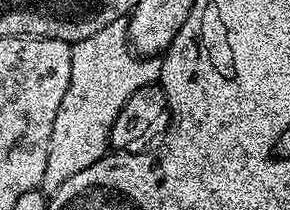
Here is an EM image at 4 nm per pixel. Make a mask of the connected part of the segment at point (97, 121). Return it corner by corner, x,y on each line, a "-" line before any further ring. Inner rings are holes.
124,19
114,21
106,25
106,29
98,29
98,33
72,44
70,85
66,88
66,97
62,97
62,105
58,105
58,117
54,117
54,129
50,129
50,149
46,153
46,173
42,184
45,192
58,190
66,180
74,177
74,173
90,169
94,161
109,154
114,117
122,113
122,105
130,101
130,93
159,80
160,65
159,58
138,55
132,50
132,44
128,42
128,24

